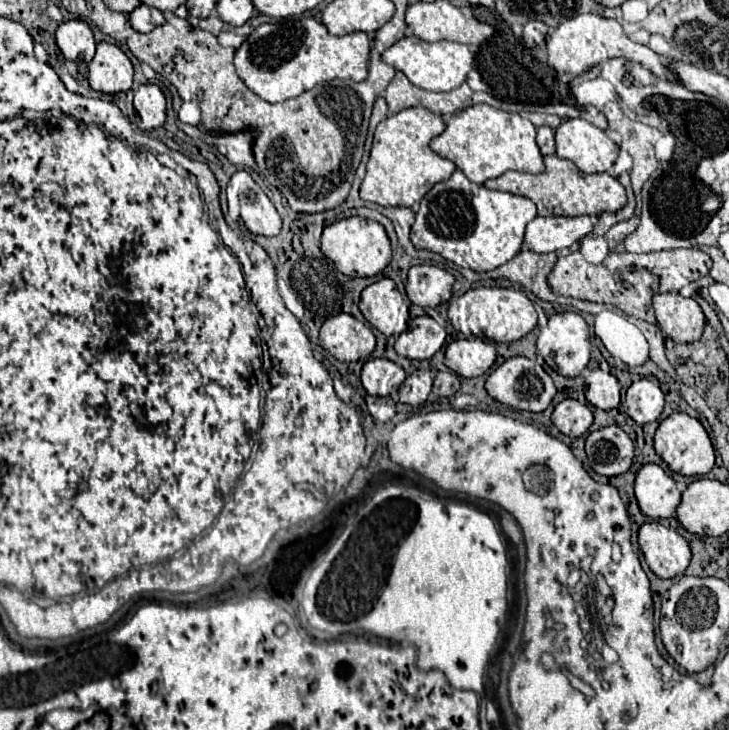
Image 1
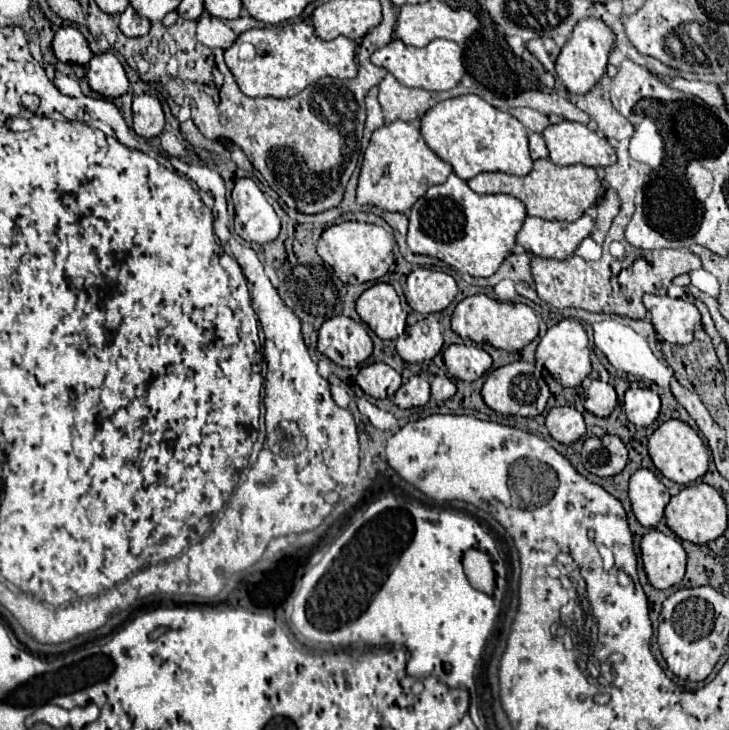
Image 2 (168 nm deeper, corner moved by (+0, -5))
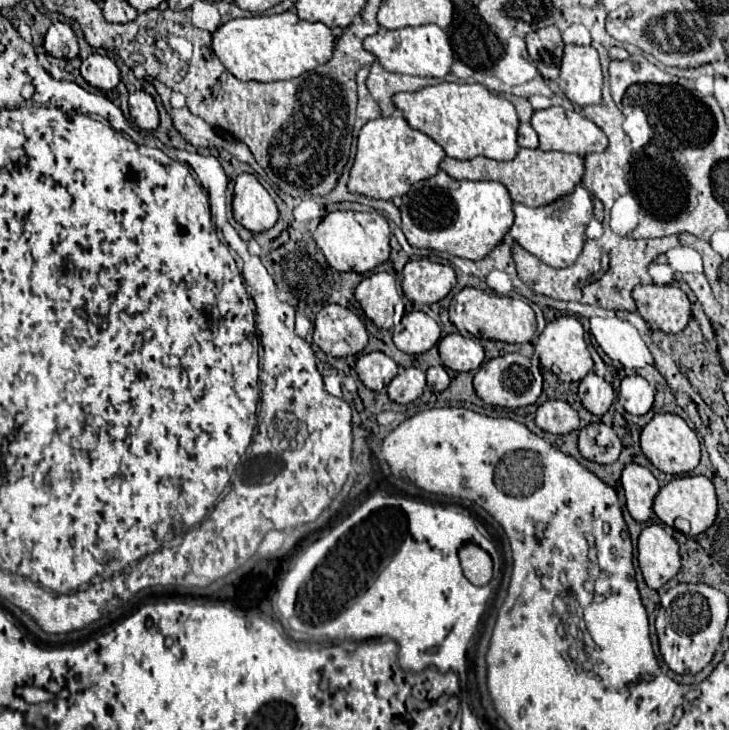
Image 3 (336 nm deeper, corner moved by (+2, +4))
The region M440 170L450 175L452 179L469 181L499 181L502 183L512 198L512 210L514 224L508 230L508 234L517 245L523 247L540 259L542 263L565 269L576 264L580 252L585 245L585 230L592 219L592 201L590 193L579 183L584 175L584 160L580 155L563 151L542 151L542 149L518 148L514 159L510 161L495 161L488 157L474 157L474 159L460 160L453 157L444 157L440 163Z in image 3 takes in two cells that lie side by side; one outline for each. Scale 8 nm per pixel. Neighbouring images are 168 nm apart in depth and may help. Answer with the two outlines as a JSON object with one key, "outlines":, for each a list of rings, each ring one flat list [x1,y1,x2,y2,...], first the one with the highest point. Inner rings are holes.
{"outlines":[[[518,148,514,159,510,161,495,161,483,156,467,160,444,157,439,167,452,179,499,181,508,189,512,202,532,208,543,207,561,196,573,193,576,185,582,182,584,175,584,160,580,155,563,151,542,151,539,148]],[[576,185,573,193,561,196,543,207,532,208,513,202,514,224,508,230,508,234,517,245,549,267,554,269,570,267,576,264,585,245,586,226,592,219,590,195,582,185]]]}

